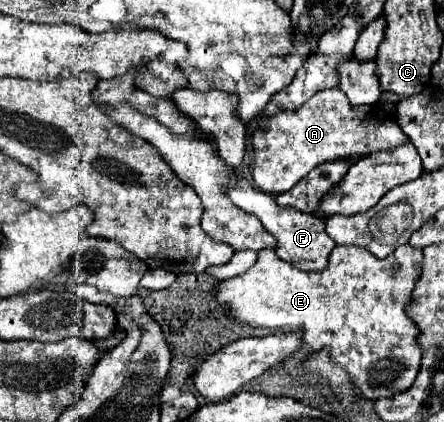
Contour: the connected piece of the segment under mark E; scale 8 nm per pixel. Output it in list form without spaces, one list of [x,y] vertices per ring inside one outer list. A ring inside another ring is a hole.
[[[409,244],[395,248],[383,260],[371,256],[367,248],[359,246],[335,246],[329,254],[329,266],[323,272],[303,272],[281,260],[273,248],[263,248],[259,260],[245,274],[223,280],[217,286],[217,300],[229,308],[229,312],[241,322],[265,328],[283,328],[299,330],[303,328],[303,340],[311,344],[313,350],[329,348],[331,362],[345,368],[353,384],[369,400],[391,398],[399,392],[405,392],[413,386],[415,376],[421,368],[421,346],[417,344],[419,328],[405,314],[405,308],[411,304],[415,282],[421,274],[423,250]]]

